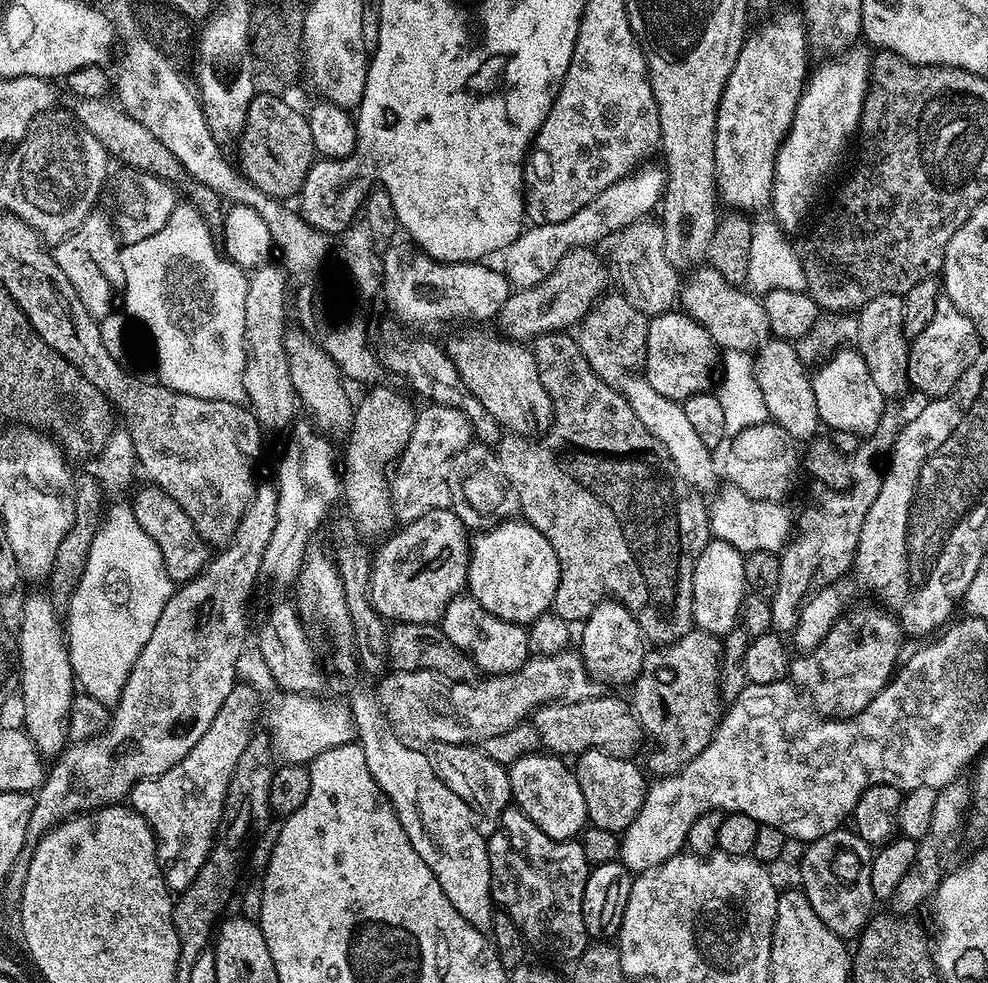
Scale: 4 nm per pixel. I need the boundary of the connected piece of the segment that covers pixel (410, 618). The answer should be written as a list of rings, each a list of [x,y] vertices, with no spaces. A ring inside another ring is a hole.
[[[450,507],[424,512],[417,520],[409,520],[401,532],[393,531],[388,541],[376,548],[369,580],[369,598],[377,614],[396,624],[436,624],[446,606],[465,591],[468,582],[470,532]]]

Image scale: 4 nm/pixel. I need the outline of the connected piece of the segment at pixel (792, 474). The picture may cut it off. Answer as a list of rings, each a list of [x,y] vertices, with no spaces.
[[[777,424],[754,425],[729,439],[726,448],[729,452],[724,460],[724,470],[722,466],[724,480],[740,487],[752,499],[783,501],[783,496],[795,486],[796,475],[801,475],[802,456],[797,441]]]

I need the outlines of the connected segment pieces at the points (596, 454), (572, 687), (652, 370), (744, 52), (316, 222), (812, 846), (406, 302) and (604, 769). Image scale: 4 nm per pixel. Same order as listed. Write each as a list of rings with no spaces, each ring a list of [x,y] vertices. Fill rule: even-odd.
[[[548,332],[545,336],[538,336],[530,344],[534,354],[534,362],[540,371],[542,386],[546,386],[546,394],[550,394],[552,399],[552,423],[548,425],[548,431],[539,438],[529,438],[519,434],[504,434],[500,443],[494,448],[497,458],[500,460],[502,474],[509,481],[517,495],[520,503],[519,511],[527,523],[534,525],[540,533],[554,546],[554,554],[558,554],[558,566],[560,567],[560,577],[558,578],[558,590],[554,594],[554,602],[551,611],[557,612],[566,621],[583,622],[597,608],[603,600],[613,598],[619,600],[621,604],[630,609],[636,616],[638,626],[642,630],[645,641],[656,646],[673,644],[678,638],[682,638],[686,633],[693,631],[694,621],[692,618],[692,595],[694,594],[694,562],[698,562],[698,554],[707,546],[710,533],[708,526],[708,504],[700,496],[701,493],[693,488],[679,476],[675,469],[674,462],[671,461],[670,454],[667,453],[666,446],[650,434],[638,420],[634,410],[627,402],[620,398],[618,392],[609,381],[603,380],[590,366],[590,362],[582,354],[580,344],[576,341],[575,335],[564,332]],[[588,400],[597,400],[600,404],[612,404],[617,400],[616,408],[608,412],[608,416],[596,416],[592,420],[592,444],[588,444]]]
[[[576,650],[532,656],[510,674],[482,680],[460,684],[430,670],[392,670],[380,682],[383,683],[378,699],[401,742],[411,748],[427,750],[433,744],[476,746],[486,738],[494,738],[494,734],[506,734],[506,730],[525,723],[544,704],[582,702],[597,695],[597,681]]]
[[[683,310],[659,313],[648,321],[642,375],[663,397],[683,402],[713,387],[712,371],[718,368],[718,349],[706,330]]]
[[[797,9],[776,12],[765,24],[754,28],[744,37],[716,112],[714,162],[718,196],[736,210],[767,209],[771,205],[776,154],[792,125],[794,110],[810,75],[808,30]]]
[[[361,148],[342,160],[320,158],[306,174],[298,193],[301,219],[318,232],[341,234],[361,215],[369,190],[378,181],[378,169],[364,157]]]
[[[839,828],[807,843],[800,860],[800,884],[818,918],[843,940],[855,939],[871,919],[876,899],[872,892],[873,851],[854,831]]]
[[[419,248],[383,249],[383,289],[382,296],[401,316],[403,323],[444,324],[447,320],[460,322],[495,321],[500,315],[506,298],[510,295],[508,277],[503,271],[487,268],[484,262],[471,264],[443,264],[441,260],[430,258]]]
[[[587,748],[580,756],[575,757],[576,781],[578,786],[582,786],[582,798],[586,798],[588,824],[591,827],[622,834],[630,826],[630,822],[634,822],[638,810],[642,810],[646,772],[634,761],[635,759],[626,756],[604,752],[600,748]]]

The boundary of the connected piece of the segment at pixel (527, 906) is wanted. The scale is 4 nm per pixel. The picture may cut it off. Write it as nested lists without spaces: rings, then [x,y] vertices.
[[[515,806],[505,808],[493,828],[496,829],[492,836],[490,832],[487,837],[493,905],[513,920],[521,939],[531,951],[533,948],[548,960],[575,962],[590,943],[582,918],[582,894],[586,890],[590,865],[586,862],[586,854],[582,854],[579,839],[555,840],[542,834],[542,830],[538,830],[538,826],[534,826],[534,822]]]

